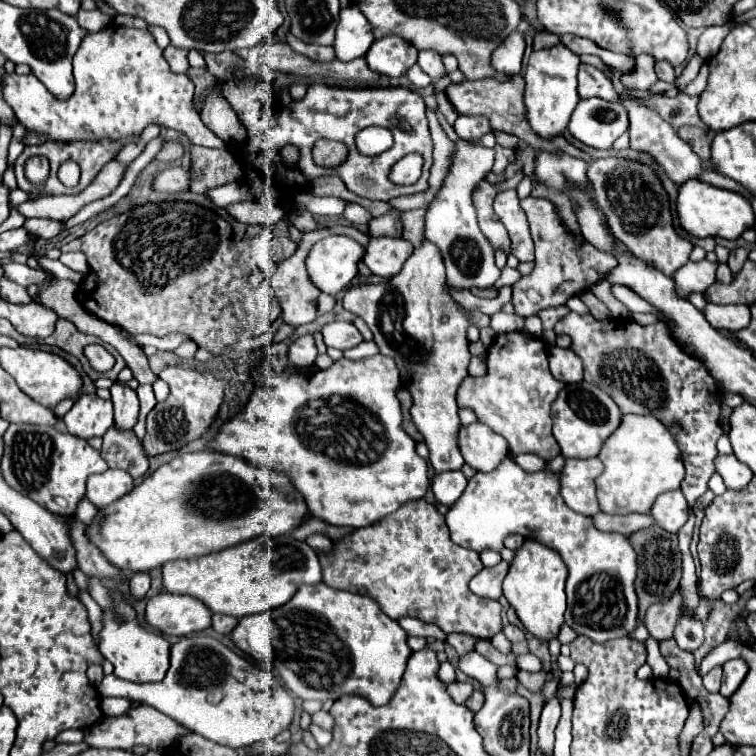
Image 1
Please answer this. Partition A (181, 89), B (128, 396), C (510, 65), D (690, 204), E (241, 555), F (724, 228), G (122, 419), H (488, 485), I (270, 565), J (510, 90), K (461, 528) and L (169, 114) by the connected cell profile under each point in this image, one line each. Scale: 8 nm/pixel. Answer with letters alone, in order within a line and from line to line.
A L
B G
C
D F
E I
H K
J

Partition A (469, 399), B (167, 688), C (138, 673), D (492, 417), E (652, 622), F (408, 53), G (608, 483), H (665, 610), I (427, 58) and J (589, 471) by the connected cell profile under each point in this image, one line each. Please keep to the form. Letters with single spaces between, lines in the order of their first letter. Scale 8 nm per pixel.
A D
B
C
E H
F
G
I
J

